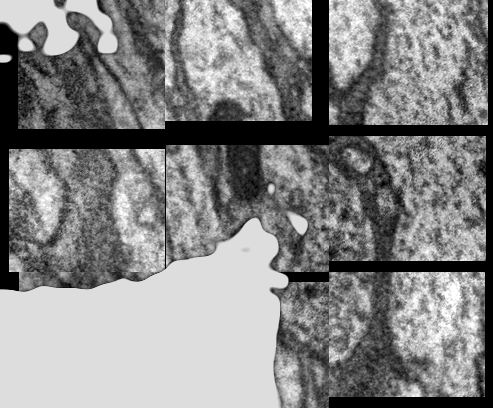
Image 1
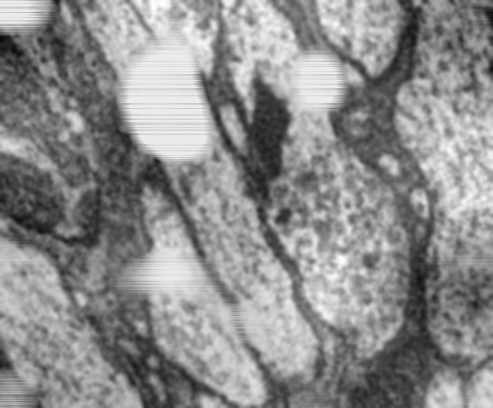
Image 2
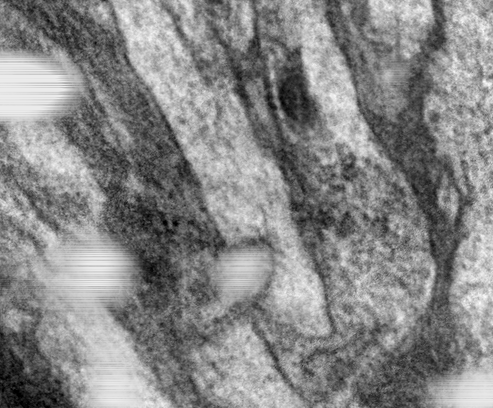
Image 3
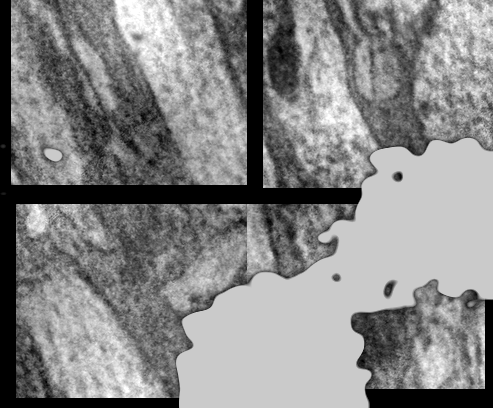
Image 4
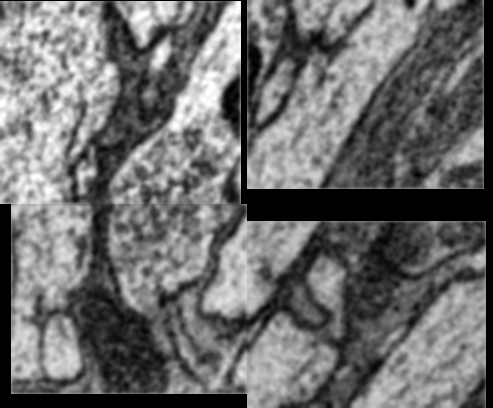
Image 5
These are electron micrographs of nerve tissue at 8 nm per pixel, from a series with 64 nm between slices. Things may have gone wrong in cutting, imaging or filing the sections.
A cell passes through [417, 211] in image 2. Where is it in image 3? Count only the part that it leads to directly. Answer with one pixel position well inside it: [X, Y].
[448, 201]

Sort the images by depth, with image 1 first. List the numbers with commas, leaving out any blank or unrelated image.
1, 2, 5, 3, 4

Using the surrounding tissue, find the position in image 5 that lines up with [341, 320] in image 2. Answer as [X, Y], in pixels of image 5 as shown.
[173, 292]

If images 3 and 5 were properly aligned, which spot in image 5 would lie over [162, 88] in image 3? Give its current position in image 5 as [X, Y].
[378, 68]

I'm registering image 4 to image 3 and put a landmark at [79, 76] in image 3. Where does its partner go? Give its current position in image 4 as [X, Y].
[67, 38]

